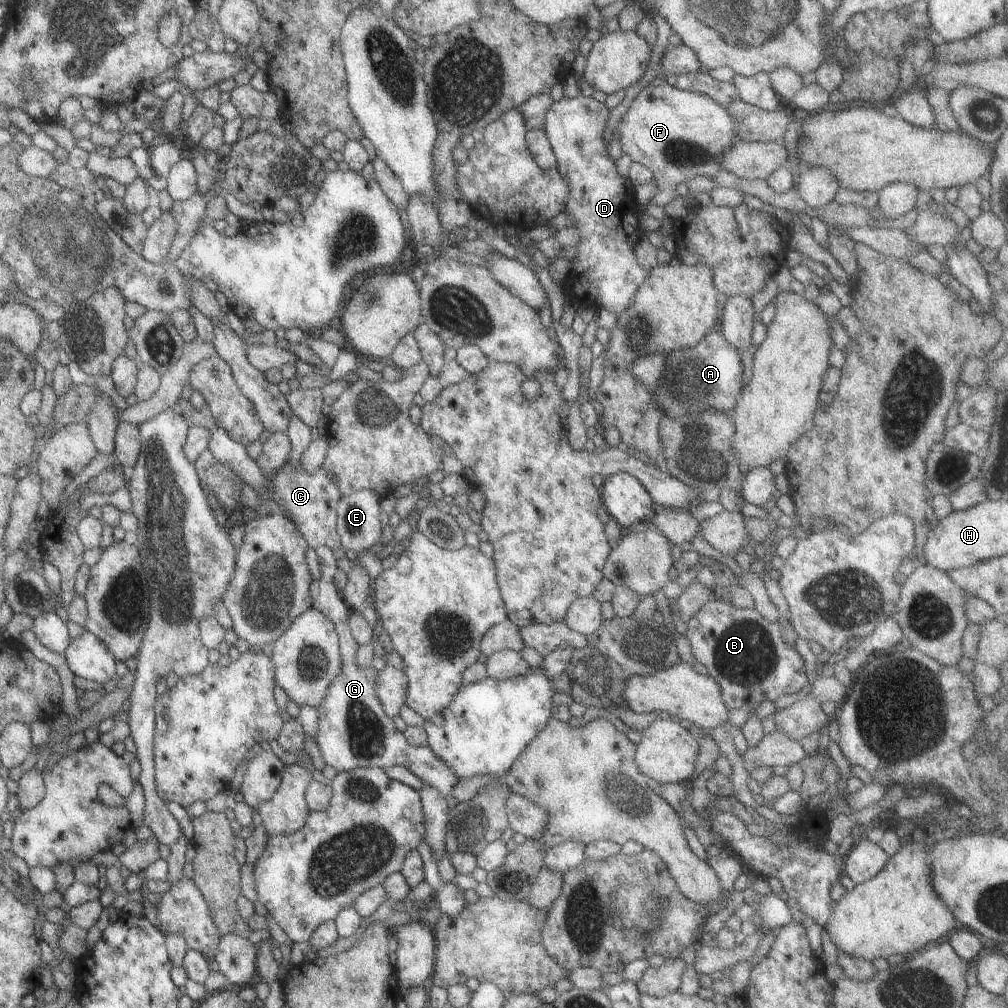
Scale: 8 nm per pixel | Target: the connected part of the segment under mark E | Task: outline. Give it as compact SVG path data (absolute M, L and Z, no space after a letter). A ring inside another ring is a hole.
M356 490L346 495L341 495L339 502L335 506L336 512L336 531L340 540L340 548L346 551L352 551L355 554L365 552L375 542L379 542L381 535L381 524L379 523L380 498L372 490Z

